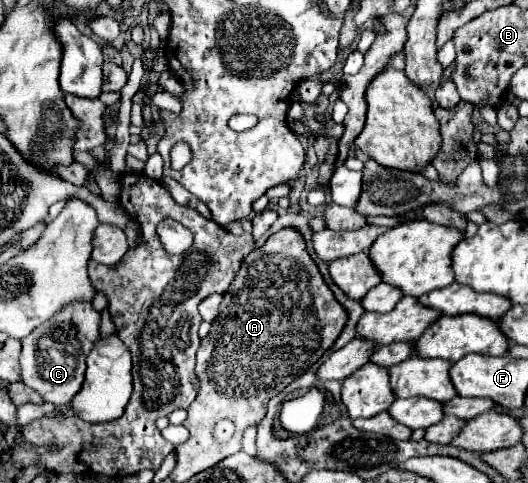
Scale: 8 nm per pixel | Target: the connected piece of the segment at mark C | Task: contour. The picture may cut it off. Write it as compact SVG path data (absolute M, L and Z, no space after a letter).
M76 302L66 306L54 318L38 326L28 338L22 340L22 354L20 354L20 368L22 368L22 382L36 390L44 402L52 404L66 404L72 396L82 388L84 370L86 370L86 356L90 354L92 346L100 340L98 334L100 314L88 302Z

